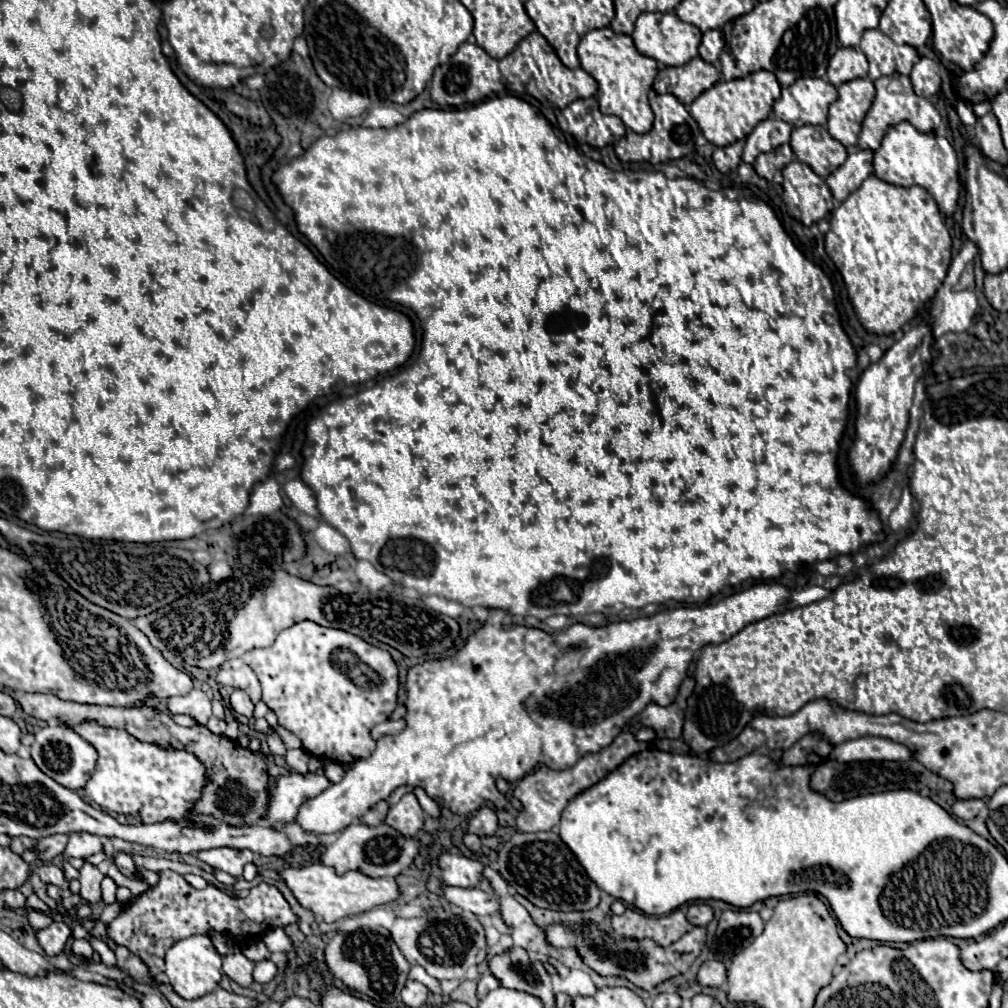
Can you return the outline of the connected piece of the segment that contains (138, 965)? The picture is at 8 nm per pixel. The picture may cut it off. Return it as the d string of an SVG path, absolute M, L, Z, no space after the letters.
M116 947L114 953L116 953L120 969L124 969L130 977L134 977L140 983L150 983L152 975L148 973L148 967L134 953L130 953L126 947Z

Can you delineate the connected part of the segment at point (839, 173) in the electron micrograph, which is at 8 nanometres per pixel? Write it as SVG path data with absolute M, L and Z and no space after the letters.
M870 149L862 151L852 151L846 159L844 165L840 165L828 179L828 187L834 195L836 201L844 201L852 191L856 191L860 187L860 183L870 177L874 173L874 167L872 167L872 159L874 159L874 153Z

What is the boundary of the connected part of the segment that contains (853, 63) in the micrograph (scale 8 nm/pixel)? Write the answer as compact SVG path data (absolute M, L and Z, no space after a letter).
M838 49L828 65L828 81L838 87L846 81L866 77L869 63L866 56L858 49Z

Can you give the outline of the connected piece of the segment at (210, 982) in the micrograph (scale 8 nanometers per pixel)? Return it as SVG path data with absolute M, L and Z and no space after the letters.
M194 935L188 939L182 939L174 943L166 951L166 977L172 989L182 997L182 999L198 999L204 997L206 993L214 991L216 985L222 979L222 955L212 947L212 939L206 935Z

